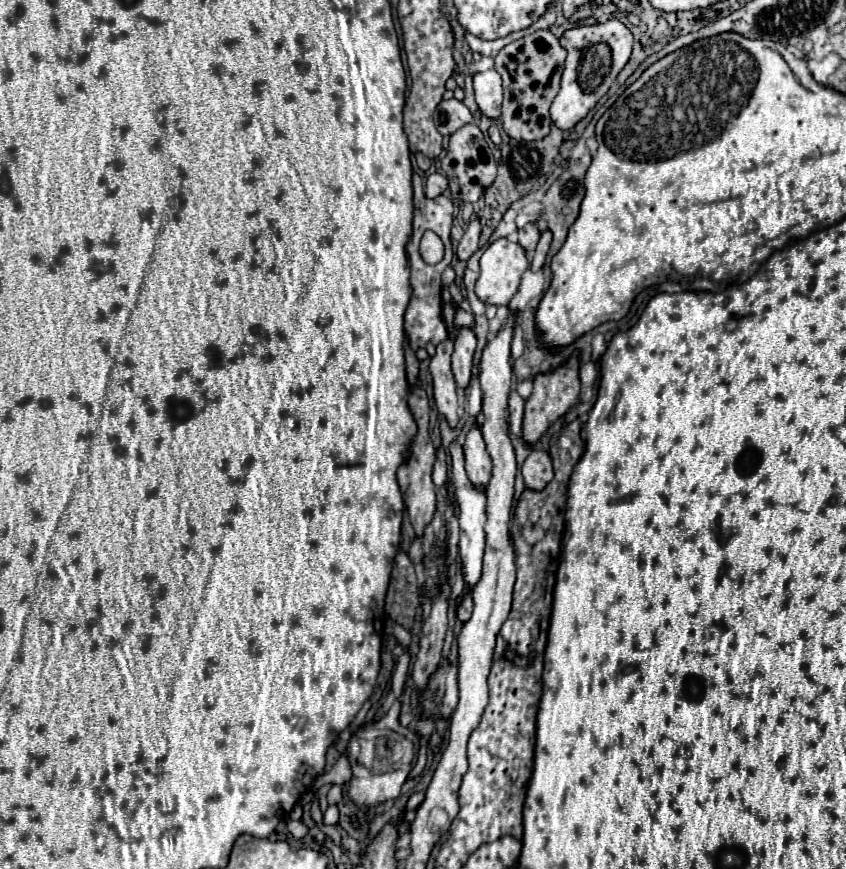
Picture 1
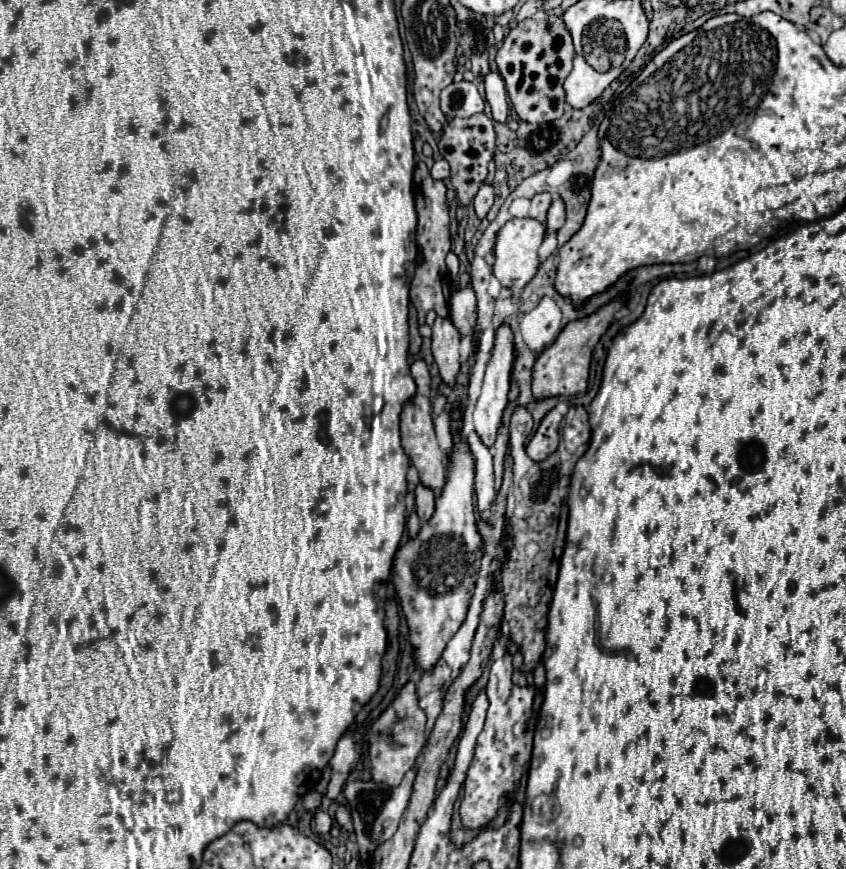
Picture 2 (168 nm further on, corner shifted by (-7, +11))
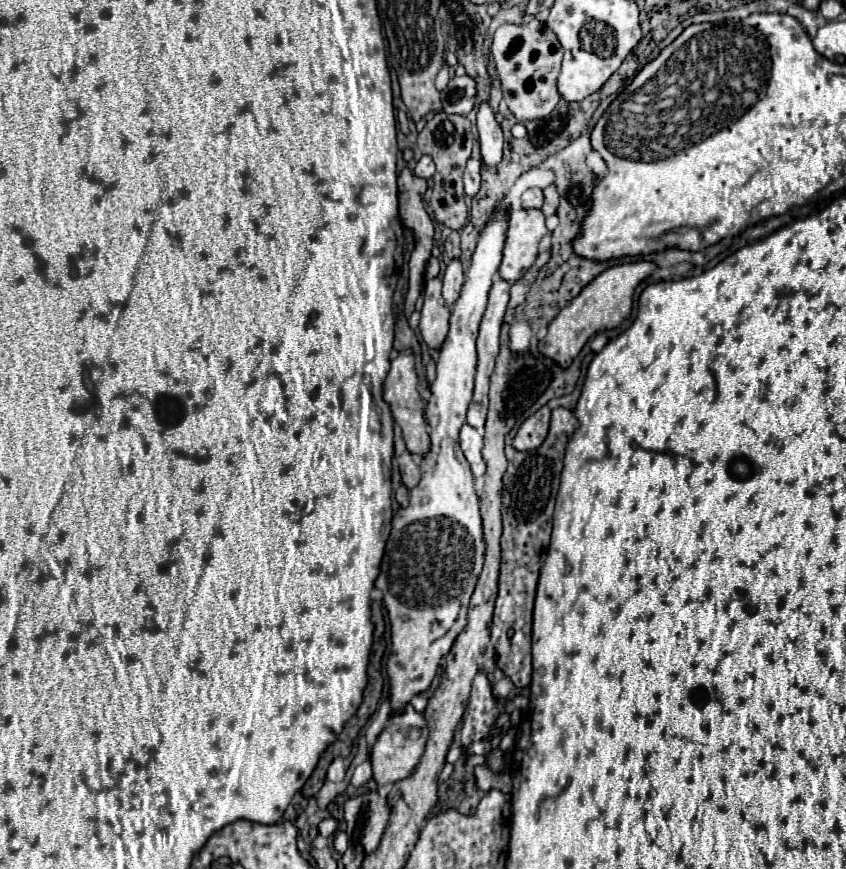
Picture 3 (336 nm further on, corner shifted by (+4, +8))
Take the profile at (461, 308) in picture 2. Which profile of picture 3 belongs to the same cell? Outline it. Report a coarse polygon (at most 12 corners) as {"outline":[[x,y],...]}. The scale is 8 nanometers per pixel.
{"outline":[[460,260],[444,272],[444,302],[452,308],[464,284]]}

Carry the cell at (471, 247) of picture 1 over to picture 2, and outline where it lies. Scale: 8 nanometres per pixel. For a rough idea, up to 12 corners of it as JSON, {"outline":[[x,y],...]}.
{"outline":[[481,183],[473,207],[479,219],[487,215],[493,205],[495,189]]}

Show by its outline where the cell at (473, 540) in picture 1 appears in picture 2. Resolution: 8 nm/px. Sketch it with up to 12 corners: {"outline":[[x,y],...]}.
{"outline":[[465,417],[465,439],[475,457],[475,493],[483,519],[495,499],[489,447]]}

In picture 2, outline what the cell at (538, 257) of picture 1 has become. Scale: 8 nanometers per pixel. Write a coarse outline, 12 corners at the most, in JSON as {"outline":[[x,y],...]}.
{"outline":[[555,197],[549,207],[547,233],[559,231],[565,223],[565,203]]}

